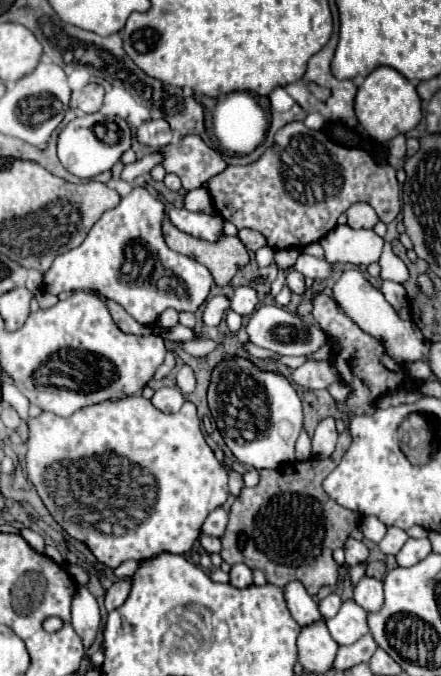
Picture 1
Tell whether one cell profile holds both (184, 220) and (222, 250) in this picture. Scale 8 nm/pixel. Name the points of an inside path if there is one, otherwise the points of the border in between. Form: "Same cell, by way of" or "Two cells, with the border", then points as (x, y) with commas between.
Two cells, with the border (167, 217), (179, 231), (205, 241), (210, 241), (211, 243), (217, 243), (224, 235)

